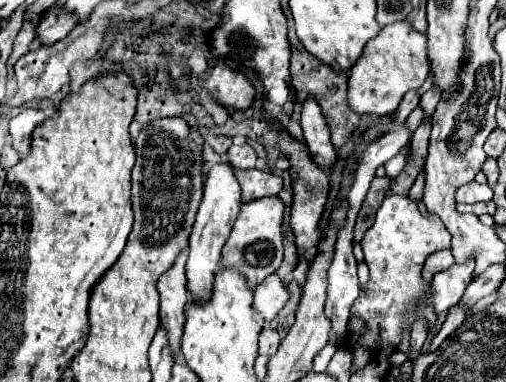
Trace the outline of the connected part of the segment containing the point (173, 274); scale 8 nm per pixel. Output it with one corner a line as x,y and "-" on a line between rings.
180,253
176,263
158,279
158,293
160,293
160,325
168,333
168,343
174,361
182,363
180,357
180,337
184,329
184,309
188,303
188,289
186,289
186,265
188,253

